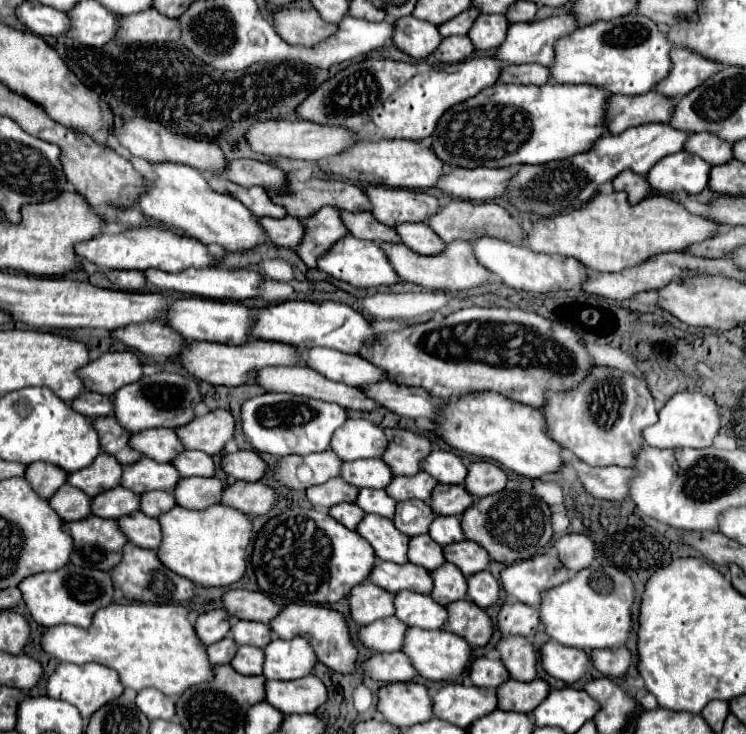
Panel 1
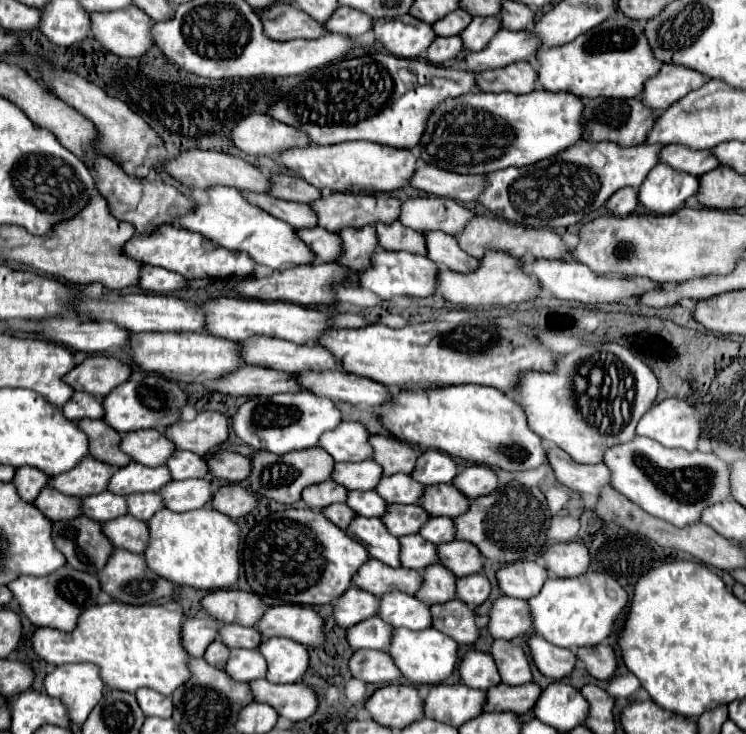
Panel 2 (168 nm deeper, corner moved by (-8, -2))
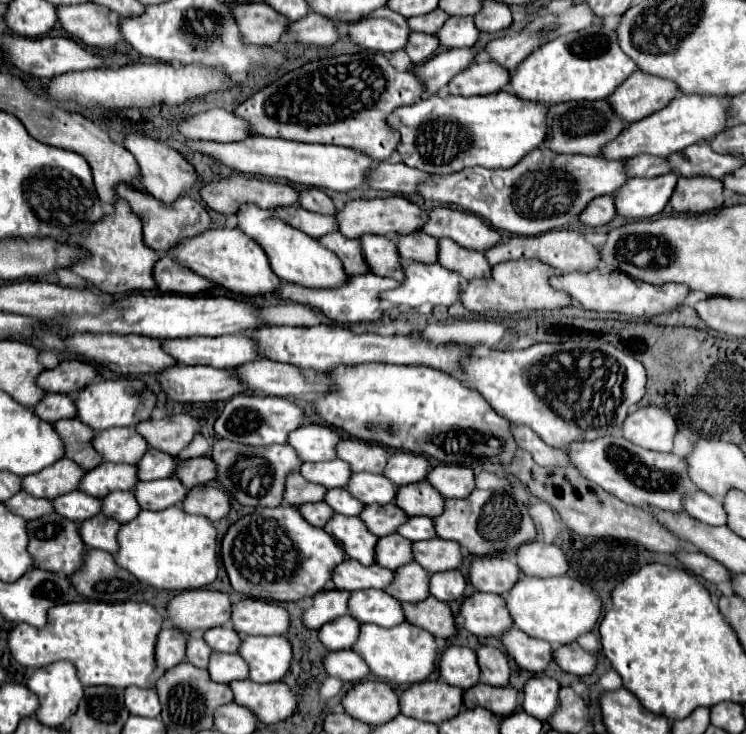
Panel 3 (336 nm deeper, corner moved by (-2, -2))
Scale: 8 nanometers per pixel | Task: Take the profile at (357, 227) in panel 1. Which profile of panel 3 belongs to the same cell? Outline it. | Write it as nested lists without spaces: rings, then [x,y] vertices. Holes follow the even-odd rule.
[[[422,233],[402,235],[396,237],[398,251],[404,261],[418,261],[418,263],[436,263],[438,261],[438,239]]]

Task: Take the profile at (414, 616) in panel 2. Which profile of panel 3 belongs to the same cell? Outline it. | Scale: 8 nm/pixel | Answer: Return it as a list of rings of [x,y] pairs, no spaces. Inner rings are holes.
[[[382,589],[370,591],[350,591],[348,615],[358,623],[374,623],[380,627],[394,627],[400,621],[406,621],[402,615],[400,601],[392,599]]]

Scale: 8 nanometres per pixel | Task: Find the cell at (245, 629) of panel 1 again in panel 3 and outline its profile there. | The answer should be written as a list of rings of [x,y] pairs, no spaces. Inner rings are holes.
[[[230,625],[204,631],[204,641],[212,647],[212,651],[220,653],[236,653],[240,645],[240,637],[236,635],[236,631],[232,631]]]

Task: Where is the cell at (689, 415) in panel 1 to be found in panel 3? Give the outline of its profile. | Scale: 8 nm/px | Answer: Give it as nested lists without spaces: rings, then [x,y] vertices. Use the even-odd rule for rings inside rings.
[[[644,407],[630,413],[622,425],[622,437],[650,451],[672,451],[672,439],[678,427],[664,407]]]

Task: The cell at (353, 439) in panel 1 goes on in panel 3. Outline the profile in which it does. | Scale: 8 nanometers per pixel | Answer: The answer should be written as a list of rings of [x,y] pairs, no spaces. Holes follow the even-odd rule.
[[[302,425],[288,435],[288,445],[294,447],[302,461],[330,461],[336,457],[340,437],[328,425]]]

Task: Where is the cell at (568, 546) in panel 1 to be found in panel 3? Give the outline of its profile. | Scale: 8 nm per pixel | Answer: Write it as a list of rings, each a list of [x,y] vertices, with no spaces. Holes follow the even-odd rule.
[[[532,541],[516,549],[516,563],[522,575],[556,577],[568,571],[568,561],[558,545]]]

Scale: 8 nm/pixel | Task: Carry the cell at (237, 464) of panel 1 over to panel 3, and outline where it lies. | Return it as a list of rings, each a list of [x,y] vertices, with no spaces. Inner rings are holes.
[[[210,457],[178,459],[174,475],[188,489],[194,485],[204,485],[204,483],[212,481],[212,459]]]

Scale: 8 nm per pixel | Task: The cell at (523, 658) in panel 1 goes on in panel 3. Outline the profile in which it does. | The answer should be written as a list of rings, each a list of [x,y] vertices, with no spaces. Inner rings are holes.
[[[480,647],[476,655],[478,655],[478,667],[480,667],[480,683],[508,685],[510,667],[504,651],[496,647]]]

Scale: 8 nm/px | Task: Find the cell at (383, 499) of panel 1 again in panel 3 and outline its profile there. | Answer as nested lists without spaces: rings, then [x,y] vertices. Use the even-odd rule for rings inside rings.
[[[344,487],[328,489],[324,495],[324,503],[330,505],[332,511],[340,515],[360,515],[360,507],[364,507],[362,503],[356,503],[356,499],[352,499],[352,495],[348,495]]]

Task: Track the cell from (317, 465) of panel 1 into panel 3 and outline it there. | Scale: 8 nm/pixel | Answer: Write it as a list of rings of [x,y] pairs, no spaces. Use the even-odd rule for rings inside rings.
[[[216,439],[212,445],[212,461],[216,465],[216,477],[214,481],[218,481],[222,485],[222,489],[240,505],[248,505],[248,507],[276,507],[282,501],[284,495],[284,479],[288,475],[288,471],[300,469],[300,459],[296,459],[296,451],[292,451],[292,447],[288,445],[268,445],[268,447],[248,447],[244,443],[234,443],[228,439]]]

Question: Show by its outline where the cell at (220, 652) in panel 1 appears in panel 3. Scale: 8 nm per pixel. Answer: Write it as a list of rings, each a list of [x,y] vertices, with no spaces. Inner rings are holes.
[[[190,635],[186,641],[186,661],[192,663],[194,667],[208,667],[208,659],[210,659],[212,649],[204,643],[204,639],[200,635]]]

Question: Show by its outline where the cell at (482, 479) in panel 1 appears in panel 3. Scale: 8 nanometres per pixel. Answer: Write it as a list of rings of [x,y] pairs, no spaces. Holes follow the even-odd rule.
[[[436,465],[426,475],[442,497],[466,497],[474,491],[474,471],[464,465]]]

